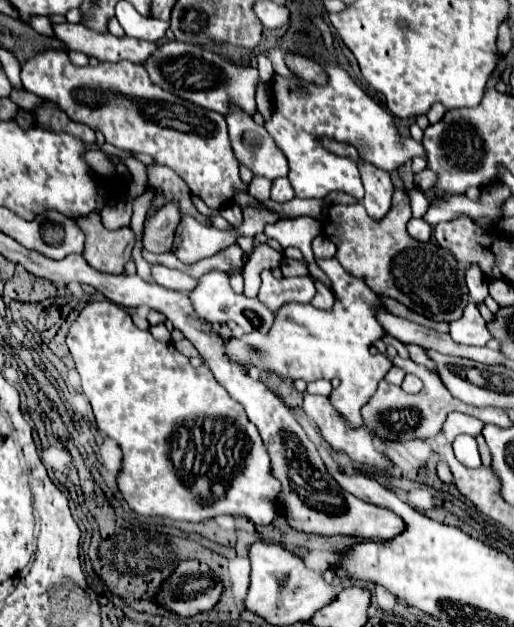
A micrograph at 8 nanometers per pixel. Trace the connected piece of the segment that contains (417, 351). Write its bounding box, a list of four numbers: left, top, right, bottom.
[407,344,438,375]

